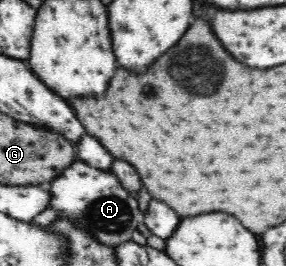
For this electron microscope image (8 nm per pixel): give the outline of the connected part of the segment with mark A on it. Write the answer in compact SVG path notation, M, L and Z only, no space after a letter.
M74 162L62 175L53 179L48 187L48 208L55 211L57 219L72 221L99 243L115 249L132 240L133 232L138 230L137 223L142 219L137 199L133 199L109 171L96 169L84 162Z

